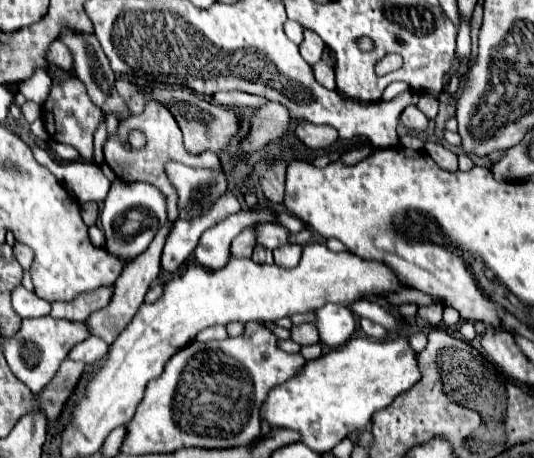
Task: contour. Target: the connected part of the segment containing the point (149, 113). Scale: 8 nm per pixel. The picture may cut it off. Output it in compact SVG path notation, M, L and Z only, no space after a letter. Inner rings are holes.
M154 97L146 99L146 107L144 107L142 115L128 117L124 123L118 125L116 133L106 139L106 143L104 143L104 161L110 165L110 169L116 173L116 177L122 179L122 181L146 181L146 183L152 183L152 185L160 187L162 193L168 199L168 219L170 221L176 221L180 213L178 213L178 207L176 207L176 187L172 187L172 183L168 183L168 177L164 175L164 167L166 167L168 161L178 161L178 163L184 163L188 167L202 167L202 169L212 169L212 171L224 171L228 177L232 175L232 169L228 169L228 165L224 165L220 161L220 157L210 153L210 151L206 151L202 155L190 155L184 149L182 131L180 131L178 123L176 123L174 115L168 111L166 105L162 105ZM130 131L144 133L144 137L146 137L144 147L134 149L128 143Z

